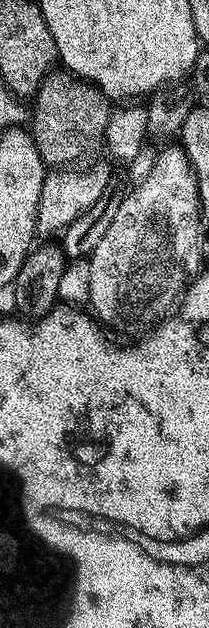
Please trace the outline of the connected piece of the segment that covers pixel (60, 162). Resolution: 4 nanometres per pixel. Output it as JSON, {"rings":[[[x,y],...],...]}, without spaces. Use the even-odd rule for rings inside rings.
{"rings":[[[53,70],[46,75],[44,81],[37,88],[37,95],[32,97],[33,104],[33,128],[31,135],[35,146],[39,150],[41,160],[46,166],[69,166],[77,160],[93,143],[100,141],[105,135],[109,125],[109,114],[111,111],[111,101],[104,96],[95,85],[87,80],[82,80],[80,76],[73,75],[68,70]]]}

